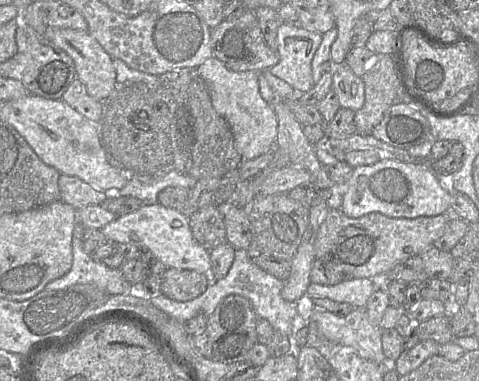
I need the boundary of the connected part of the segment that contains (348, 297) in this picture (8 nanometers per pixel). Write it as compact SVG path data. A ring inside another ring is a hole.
M355 278L345 279L337 285L311 283L307 293L311 298L328 298L351 304L355 309L364 309L377 288L378 282L370 278Z

